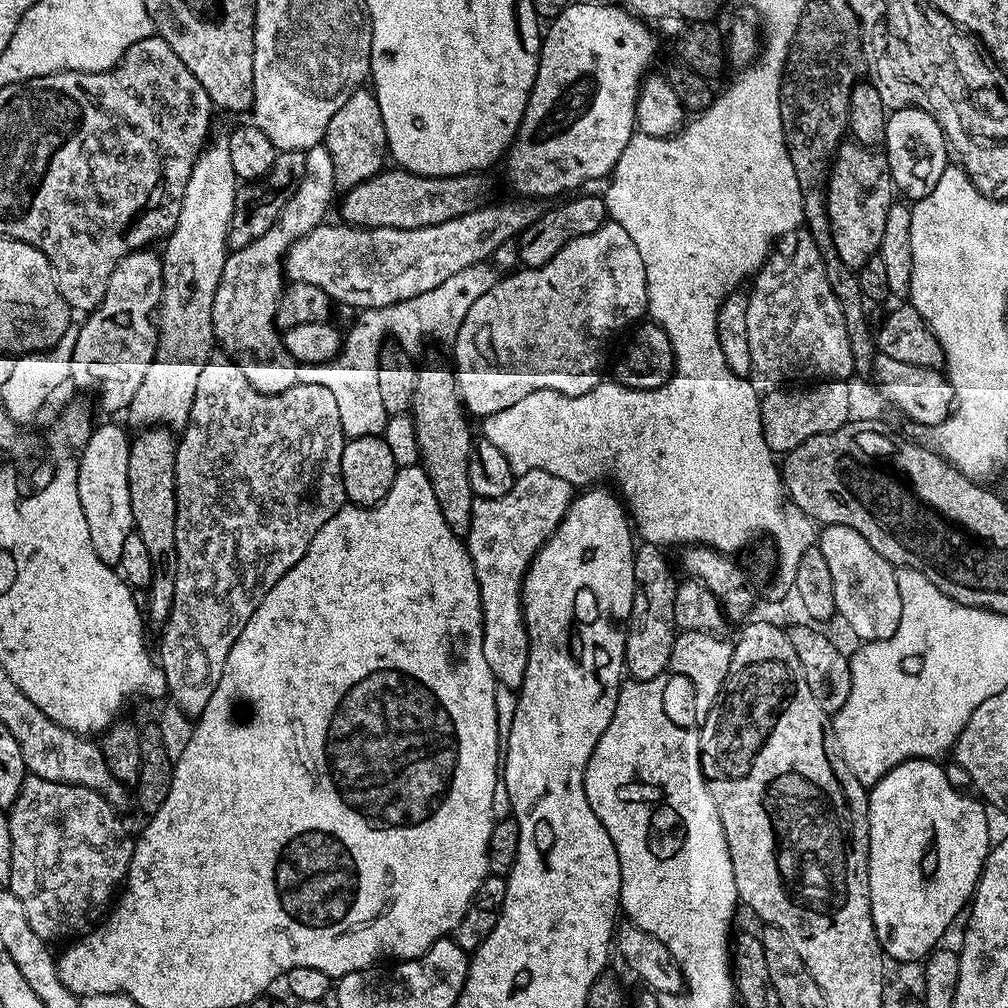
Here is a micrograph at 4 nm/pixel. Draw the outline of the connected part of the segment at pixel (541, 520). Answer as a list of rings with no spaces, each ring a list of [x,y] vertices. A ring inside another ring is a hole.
[[[537,468],[519,473],[513,479],[511,490],[502,494],[502,498],[473,499],[470,534],[466,537],[466,547],[480,587],[482,654],[486,658],[486,666],[490,666],[494,674],[497,685],[518,690],[522,686],[522,678],[526,678],[528,631],[524,625],[524,607],[520,605],[520,591],[532,559],[536,557],[541,546],[552,537],[554,530],[562,522],[566,510],[572,505],[573,499],[573,485]]]

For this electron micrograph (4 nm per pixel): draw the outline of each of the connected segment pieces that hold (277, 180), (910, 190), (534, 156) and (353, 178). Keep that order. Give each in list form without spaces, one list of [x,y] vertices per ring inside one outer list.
[[[298,150],[277,151],[274,166],[268,171],[263,181],[245,183],[237,191],[234,214],[228,223],[229,249],[235,250],[242,246],[250,246],[250,242],[262,238],[262,234],[266,234],[266,230],[270,230],[270,226],[274,226],[274,222],[282,214],[282,208],[286,206],[286,202],[290,202],[294,190],[298,190],[298,186],[302,182],[302,174],[306,174],[304,152]]]
[[[898,108],[888,117],[883,147],[886,149],[888,165],[892,171],[893,185],[909,201],[915,202],[926,198],[938,178],[942,178],[944,169],[949,167],[950,153],[944,140],[944,131],[929,112],[920,108]]]
[[[608,2],[608,4],[569,3],[568,7],[562,10],[562,14],[558,14],[555,20],[547,25],[540,45],[540,61],[538,62],[532,93],[528,99],[520,129],[516,132],[516,139],[512,141],[506,153],[509,168],[508,180],[512,183],[513,190],[516,191],[513,193],[524,198],[545,198],[544,196],[560,198],[565,194],[572,194],[583,189],[580,187],[590,183],[591,180],[602,179],[601,181],[603,181],[611,173],[613,166],[616,165],[622,154],[622,150],[626,150],[626,142],[630,142],[630,138],[637,131],[636,99],[640,93],[640,84],[644,81],[645,76],[649,75],[651,68],[648,67],[651,66],[652,59],[656,56],[656,44],[652,41],[652,32],[647,27],[651,28],[641,17],[629,12],[627,8],[618,7],[614,2]]]
[[[362,86],[330,118],[324,131],[323,141],[326,150],[330,150],[330,158],[334,158],[334,178],[337,189],[347,190],[366,182],[385,167],[384,156],[389,155],[386,126],[382,122],[382,110],[378,110],[375,92]]]

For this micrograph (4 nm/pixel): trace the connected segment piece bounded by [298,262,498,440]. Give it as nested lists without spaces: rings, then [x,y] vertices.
[[[491,263],[475,264],[466,266],[466,270],[458,270],[451,278],[446,278],[434,290],[426,290],[426,294],[418,294],[409,300],[403,300],[397,304],[391,304],[385,308],[366,308],[359,313],[352,324],[349,332],[342,340],[340,355],[336,359],[325,364],[302,364],[298,370],[298,378],[301,384],[317,384],[326,386],[330,394],[334,394],[334,402],[338,402],[338,418],[342,418],[342,430],[348,440],[362,438],[363,436],[379,436],[383,433],[384,427],[388,425],[388,411],[382,406],[382,398],[378,391],[378,362],[380,361],[380,350],[387,338],[391,338],[409,354],[416,354],[423,342],[426,340],[448,340],[455,341],[458,330],[470,311],[470,306],[495,286],[498,279],[498,272]]]

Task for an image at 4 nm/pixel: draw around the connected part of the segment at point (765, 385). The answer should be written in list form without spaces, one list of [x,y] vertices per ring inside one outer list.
[[[797,230],[779,241],[778,247],[768,258],[768,263],[756,273],[752,292],[748,296],[746,306],[746,334],[750,337],[750,377],[754,390],[761,394],[774,392],[791,385],[793,382],[823,382],[825,380],[848,380],[854,372],[854,354],[850,350],[850,338],[846,330],[846,318],[842,318],[842,306],[838,306],[838,298],[834,298],[834,290],[830,290],[830,278],[826,278],[826,266],[814,238],[806,230]]]

